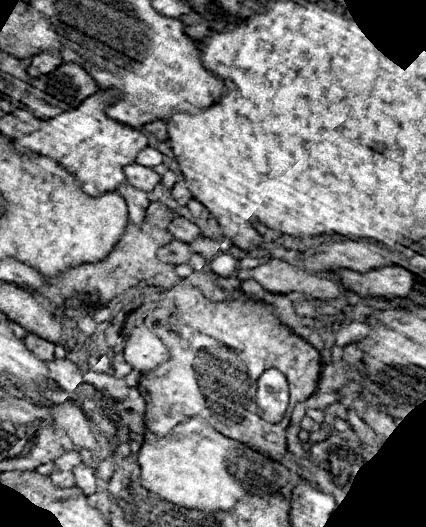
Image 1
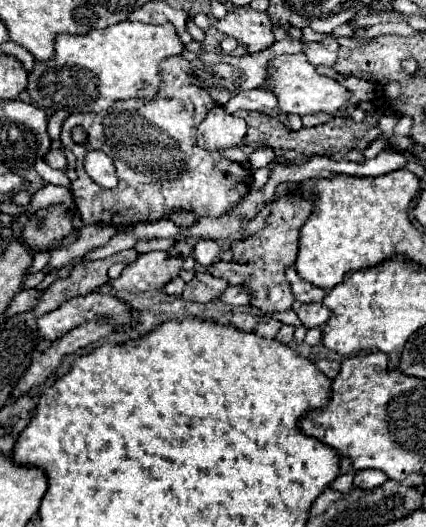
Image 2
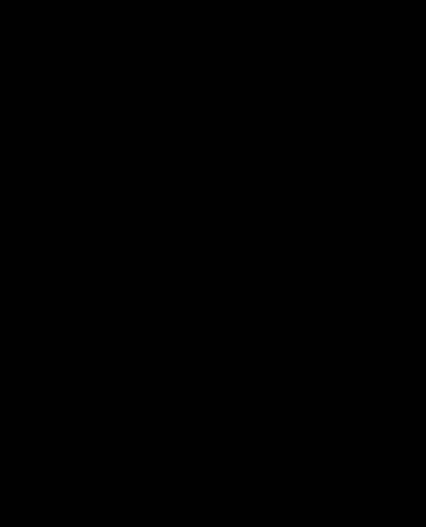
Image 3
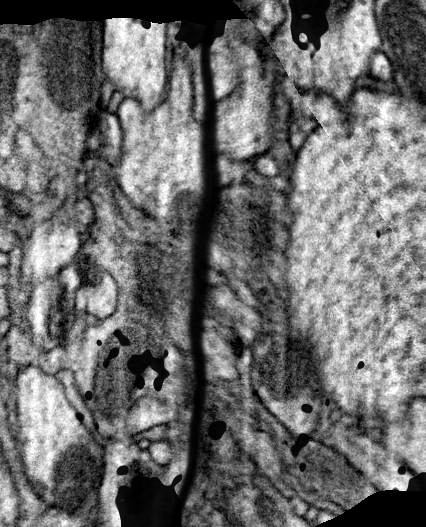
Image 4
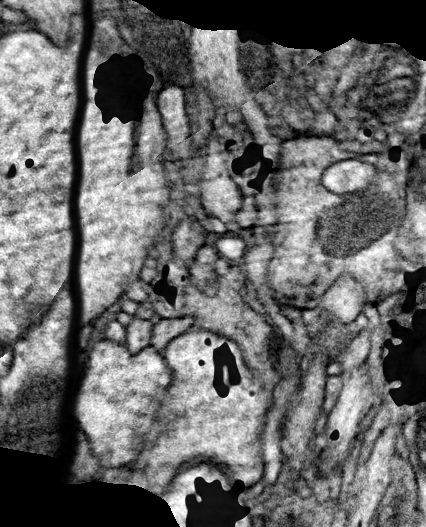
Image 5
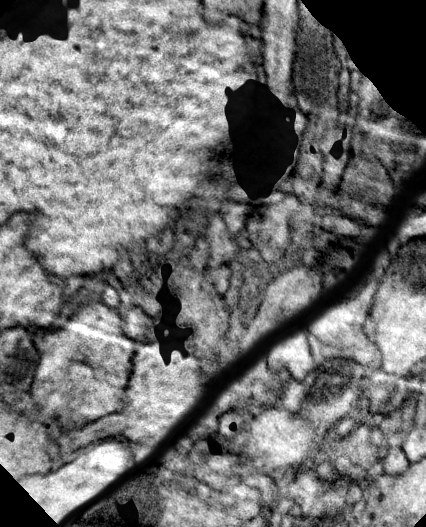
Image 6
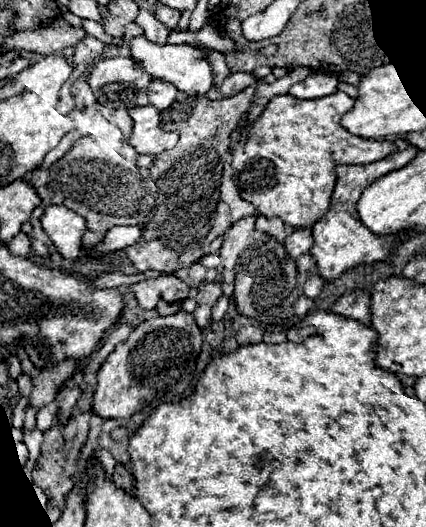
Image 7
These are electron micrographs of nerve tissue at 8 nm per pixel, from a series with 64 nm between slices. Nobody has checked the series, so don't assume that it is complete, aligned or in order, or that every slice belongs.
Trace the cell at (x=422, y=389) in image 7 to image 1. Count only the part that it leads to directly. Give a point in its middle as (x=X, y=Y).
(x=169, y=5)

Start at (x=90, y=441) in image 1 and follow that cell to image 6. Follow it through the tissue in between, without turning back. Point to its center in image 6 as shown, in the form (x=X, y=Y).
(x=358, y=446)

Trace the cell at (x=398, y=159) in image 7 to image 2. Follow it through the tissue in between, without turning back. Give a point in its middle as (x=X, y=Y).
(x=376, y=309)

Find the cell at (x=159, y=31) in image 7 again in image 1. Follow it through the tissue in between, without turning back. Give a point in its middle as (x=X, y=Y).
(x=61, y=478)

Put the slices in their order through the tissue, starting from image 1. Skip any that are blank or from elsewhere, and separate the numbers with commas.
1, 5, 2, 6, 4, 7

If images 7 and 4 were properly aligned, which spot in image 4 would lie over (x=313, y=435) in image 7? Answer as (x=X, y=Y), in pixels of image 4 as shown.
(x=388, y=242)

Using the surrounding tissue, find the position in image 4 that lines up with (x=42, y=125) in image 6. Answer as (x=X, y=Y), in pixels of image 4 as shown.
(x=415, y=196)

